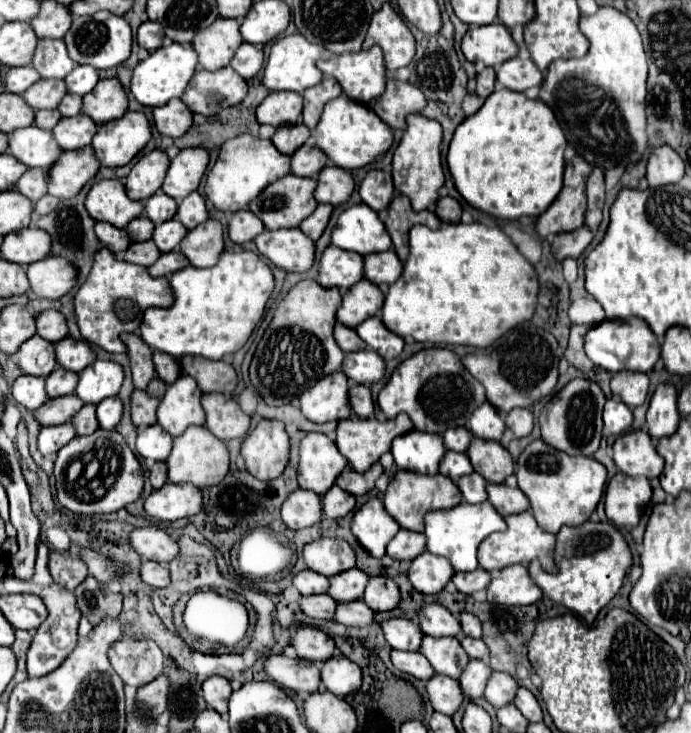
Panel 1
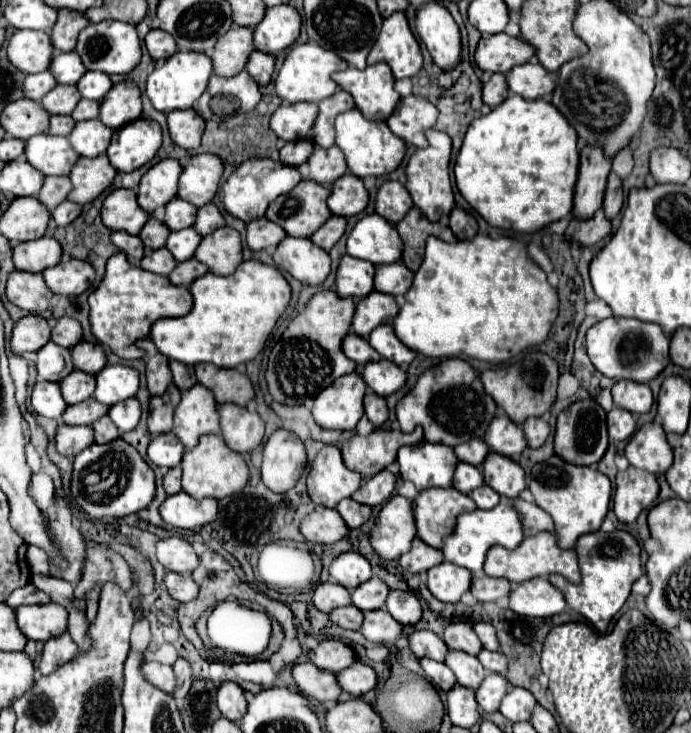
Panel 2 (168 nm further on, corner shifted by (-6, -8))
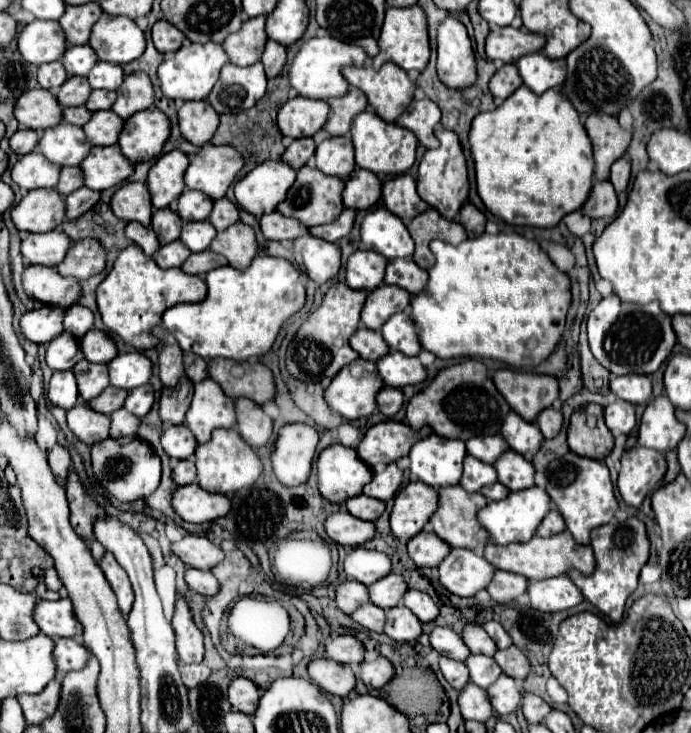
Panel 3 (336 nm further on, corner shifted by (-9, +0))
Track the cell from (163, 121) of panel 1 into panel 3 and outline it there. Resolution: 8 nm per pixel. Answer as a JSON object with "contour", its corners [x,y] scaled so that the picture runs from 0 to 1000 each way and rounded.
{"contour":[[[276,138],[259,146],[259,176],[262,184],[279,198],[297,198],[308,187],[317,157],[300,138]]]}

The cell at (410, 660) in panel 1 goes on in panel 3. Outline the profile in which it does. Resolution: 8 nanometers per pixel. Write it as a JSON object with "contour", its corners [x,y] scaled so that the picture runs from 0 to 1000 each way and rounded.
{"contour":[[[635,896],[635,910],[638,910],[641,924],[644,924],[661,943],[670,940],[670,937],[679,932],[679,915],[676,915],[676,907],[673,907],[673,905],[658,902],[658,899],[650,899],[650,896]]]}

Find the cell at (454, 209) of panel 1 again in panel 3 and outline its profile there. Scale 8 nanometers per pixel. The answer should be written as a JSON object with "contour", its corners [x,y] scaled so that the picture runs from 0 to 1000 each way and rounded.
{"contour":[[[673,277],[661,293],[661,302],[673,310],[676,323],[693,323],[702,315],[702,293],[682,277]]]}

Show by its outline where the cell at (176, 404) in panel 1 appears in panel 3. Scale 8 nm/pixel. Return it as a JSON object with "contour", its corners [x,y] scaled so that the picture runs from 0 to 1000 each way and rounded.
{"contour":[[[294,517],[282,525],[276,555],[268,566],[268,580],[282,593],[285,604],[297,604],[305,588],[314,583],[340,580],[337,544],[323,539],[320,528],[308,517]]]}

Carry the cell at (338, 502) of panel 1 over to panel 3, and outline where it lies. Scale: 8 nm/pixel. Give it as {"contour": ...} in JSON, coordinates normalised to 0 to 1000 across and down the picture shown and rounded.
{"contour":[[[517,675],[499,683],[502,697],[525,711],[543,711],[554,697],[557,697],[557,686],[548,681],[537,681],[531,675]]]}

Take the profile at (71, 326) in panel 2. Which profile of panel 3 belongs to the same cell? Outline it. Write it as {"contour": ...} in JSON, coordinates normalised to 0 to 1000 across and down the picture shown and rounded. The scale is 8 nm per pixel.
{"contour":[[[103,416],[94,422],[91,446],[109,462],[117,462],[135,446],[135,427],[120,416]]]}

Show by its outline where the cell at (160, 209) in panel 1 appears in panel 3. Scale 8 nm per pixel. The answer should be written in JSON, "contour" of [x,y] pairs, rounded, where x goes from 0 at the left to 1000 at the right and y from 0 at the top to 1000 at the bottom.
{"contour":[[[268,258],[256,271],[256,291],[265,302],[297,302],[305,291],[308,271],[291,261]]]}

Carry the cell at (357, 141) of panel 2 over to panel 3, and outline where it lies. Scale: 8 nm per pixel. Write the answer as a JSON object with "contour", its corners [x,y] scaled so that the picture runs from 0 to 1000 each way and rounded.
{"contour":[[[528,149],[511,160],[508,190],[514,201],[514,220],[522,231],[534,231],[540,236],[557,236],[557,239],[577,239],[586,236],[601,222],[601,203],[603,203],[601,184],[595,179],[586,179],[575,168],[554,165],[537,149]]]}

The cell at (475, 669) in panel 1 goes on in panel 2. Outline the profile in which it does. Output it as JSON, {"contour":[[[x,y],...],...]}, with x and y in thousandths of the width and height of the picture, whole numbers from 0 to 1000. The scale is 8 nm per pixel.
{"contour":[[[706,918],[700,932],[695,935],[695,940],[689,943],[689,954],[692,954],[695,967],[703,973],[718,973],[726,951],[735,945],[735,940],[738,940],[738,932],[732,929],[729,921]]]}

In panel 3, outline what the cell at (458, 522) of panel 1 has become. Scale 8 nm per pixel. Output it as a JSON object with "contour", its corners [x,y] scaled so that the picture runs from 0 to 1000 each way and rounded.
{"contour":[[[766,664],[766,667],[757,667],[757,670],[737,673],[725,683],[705,686],[699,694],[690,697],[690,708],[693,708],[696,719],[705,724],[711,741],[737,744],[737,741],[766,738],[771,733],[771,727],[777,724],[777,716],[792,703],[792,697],[795,697],[795,675],[789,673],[789,667]]]}

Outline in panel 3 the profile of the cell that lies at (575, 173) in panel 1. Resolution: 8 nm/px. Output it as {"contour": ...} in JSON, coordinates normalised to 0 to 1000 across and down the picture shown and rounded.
{"contour":[[[855,157],[847,165],[849,184],[858,198],[861,244],[881,244],[887,220],[902,214],[910,198],[910,181],[884,157]]]}

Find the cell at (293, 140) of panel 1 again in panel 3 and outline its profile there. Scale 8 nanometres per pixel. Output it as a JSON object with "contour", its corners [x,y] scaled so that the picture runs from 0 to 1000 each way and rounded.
{"contour":[[[450,187],[427,190],[410,209],[410,220],[418,222],[424,231],[436,231],[456,209],[456,195]]]}

